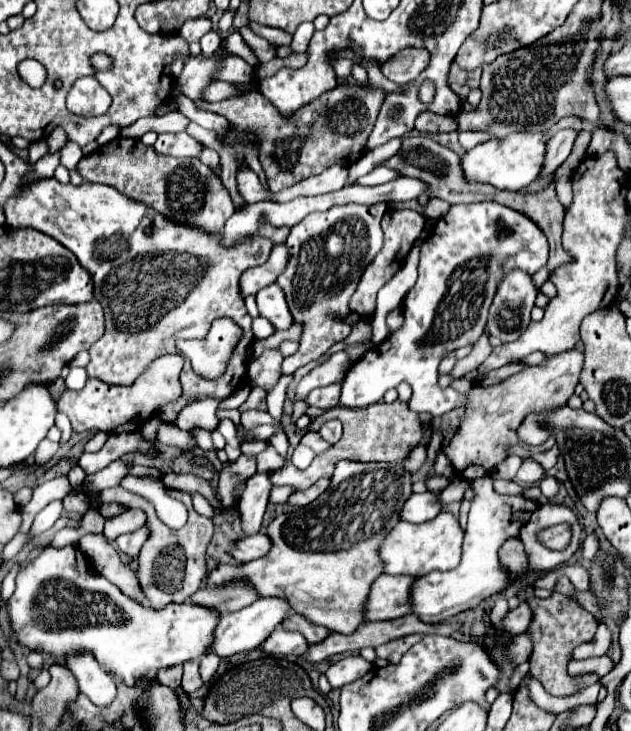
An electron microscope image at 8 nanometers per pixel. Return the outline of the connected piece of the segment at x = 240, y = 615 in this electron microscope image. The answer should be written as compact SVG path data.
M259 597L253 605L241 609L241 611L225 613L215 629L215 643L213 643L211 651L217 653L219 657L229 657L233 653L251 651L251 649L259 647L269 637L269 633L273 633L277 627L281 627L281 623L285 621L285 617L289 613L291 613L291 607L281 597Z

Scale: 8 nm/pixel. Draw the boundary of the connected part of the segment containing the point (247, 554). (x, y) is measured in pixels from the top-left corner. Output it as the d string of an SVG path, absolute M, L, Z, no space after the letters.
M261 531L261 533L255 533L255 535L247 535L247 537L241 537L233 547L231 547L231 555L235 561L241 561L241 563L247 563L247 561L253 561L253 559L259 559L263 555L267 555L271 551L271 539Z

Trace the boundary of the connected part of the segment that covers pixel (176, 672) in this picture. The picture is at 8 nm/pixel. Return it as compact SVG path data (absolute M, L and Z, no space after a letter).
M175 665L171 669L163 669L163 673L159 673L159 683L175 689L181 683L181 675L183 675L183 667Z

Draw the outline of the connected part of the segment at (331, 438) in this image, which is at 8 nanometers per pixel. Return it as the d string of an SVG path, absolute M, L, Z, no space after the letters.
M333 419L333 421L327 421L327 423L323 423L321 425L321 429L319 429L319 433L321 433L321 437L327 441L327 443L337 443L339 439L341 439L341 423L337 421L337 419Z

